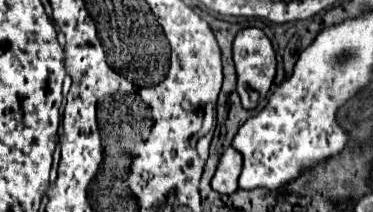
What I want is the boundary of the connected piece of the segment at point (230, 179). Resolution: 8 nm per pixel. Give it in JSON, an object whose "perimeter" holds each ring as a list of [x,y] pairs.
{"perimeter":[[[228,147],[222,153],[218,169],[216,169],[214,177],[212,177],[212,189],[222,193],[222,195],[230,195],[230,193],[238,191],[240,171],[242,171],[242,155],[234,147]]]}

